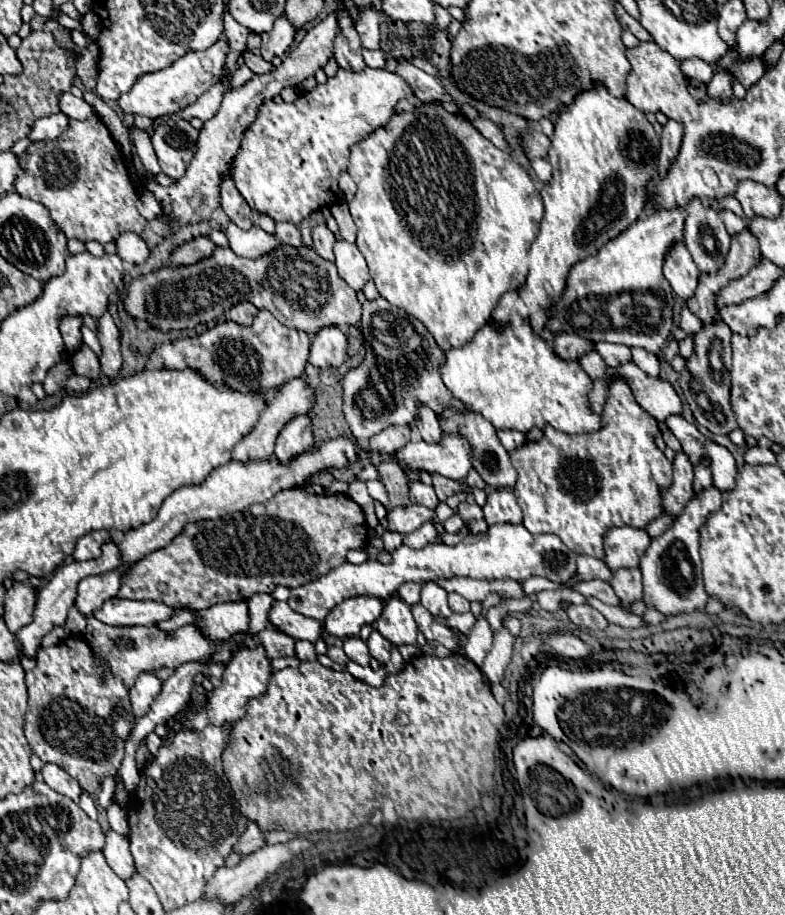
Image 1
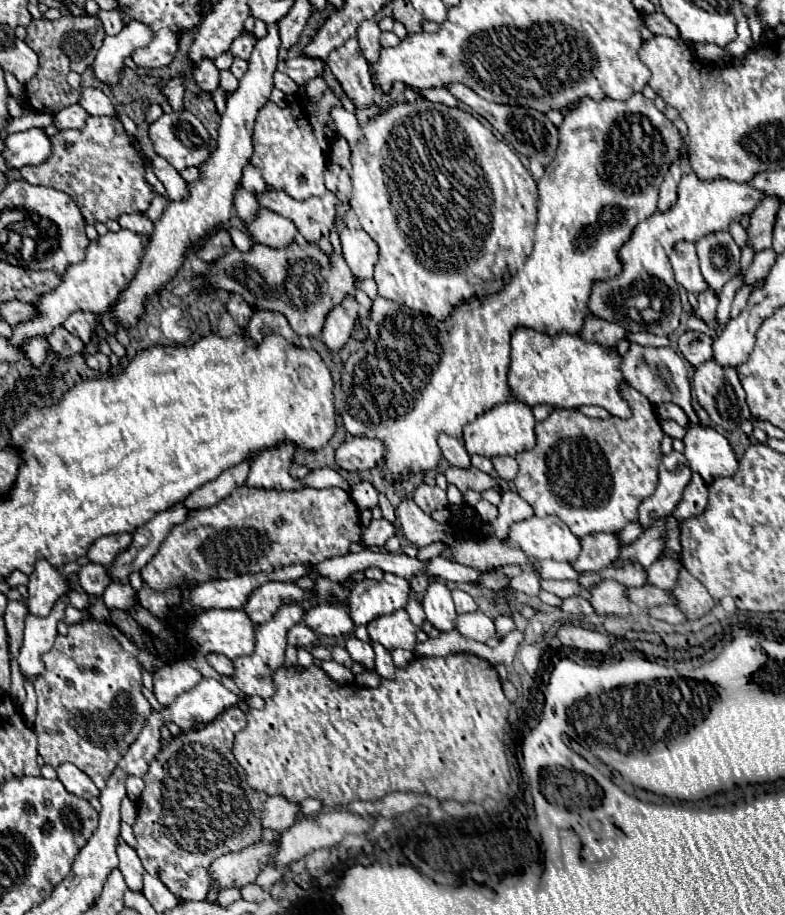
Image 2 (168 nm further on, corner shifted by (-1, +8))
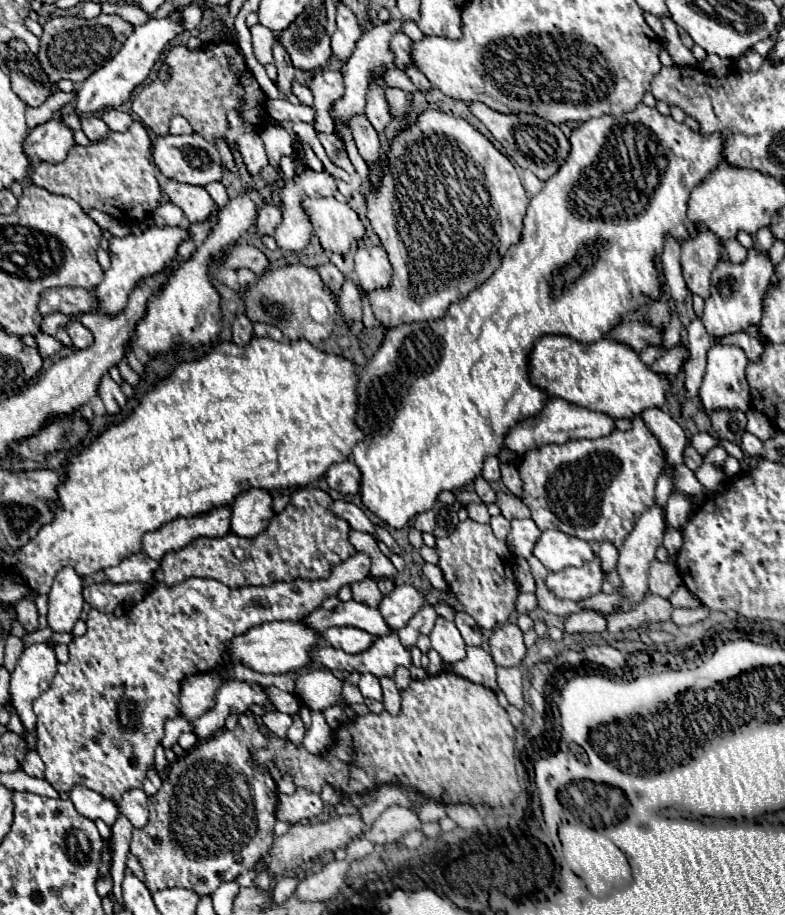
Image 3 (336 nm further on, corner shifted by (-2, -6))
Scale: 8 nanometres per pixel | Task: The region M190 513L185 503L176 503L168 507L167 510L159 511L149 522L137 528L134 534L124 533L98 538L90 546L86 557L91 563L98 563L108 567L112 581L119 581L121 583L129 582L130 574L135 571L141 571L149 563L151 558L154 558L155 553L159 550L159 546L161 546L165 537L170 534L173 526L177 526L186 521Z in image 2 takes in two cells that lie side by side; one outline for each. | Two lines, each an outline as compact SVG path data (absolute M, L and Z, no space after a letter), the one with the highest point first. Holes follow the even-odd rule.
M176 503L167 510L159 511L149 522L137 528L132 534L131 547L120 551L115 563L108 567L112 581L129 582L130 574L141 571L154 558L173 526L186 521L190 513L185 503Z
M129 533L103 536L90 546L86 557L91 563L110 567L115 563L116 555L131 547L131 543L132 534Z

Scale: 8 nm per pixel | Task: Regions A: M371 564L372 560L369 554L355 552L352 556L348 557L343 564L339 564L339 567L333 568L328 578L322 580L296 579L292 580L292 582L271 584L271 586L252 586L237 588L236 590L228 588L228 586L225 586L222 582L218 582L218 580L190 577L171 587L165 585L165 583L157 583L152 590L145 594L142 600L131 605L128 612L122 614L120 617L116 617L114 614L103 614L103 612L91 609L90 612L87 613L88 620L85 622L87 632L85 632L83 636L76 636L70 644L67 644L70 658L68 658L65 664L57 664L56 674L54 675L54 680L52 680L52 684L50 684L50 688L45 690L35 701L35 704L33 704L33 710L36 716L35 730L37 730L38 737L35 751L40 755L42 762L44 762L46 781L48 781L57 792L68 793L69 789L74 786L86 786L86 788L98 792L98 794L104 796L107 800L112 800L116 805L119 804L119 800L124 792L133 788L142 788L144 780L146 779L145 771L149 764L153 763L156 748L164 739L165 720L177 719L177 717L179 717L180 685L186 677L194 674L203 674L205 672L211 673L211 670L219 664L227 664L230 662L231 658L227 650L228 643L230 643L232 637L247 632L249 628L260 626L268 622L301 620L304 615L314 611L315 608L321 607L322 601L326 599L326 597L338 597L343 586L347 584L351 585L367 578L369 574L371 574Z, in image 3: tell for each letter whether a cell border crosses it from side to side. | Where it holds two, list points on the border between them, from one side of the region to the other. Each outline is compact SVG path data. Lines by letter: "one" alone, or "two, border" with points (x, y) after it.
A: one

